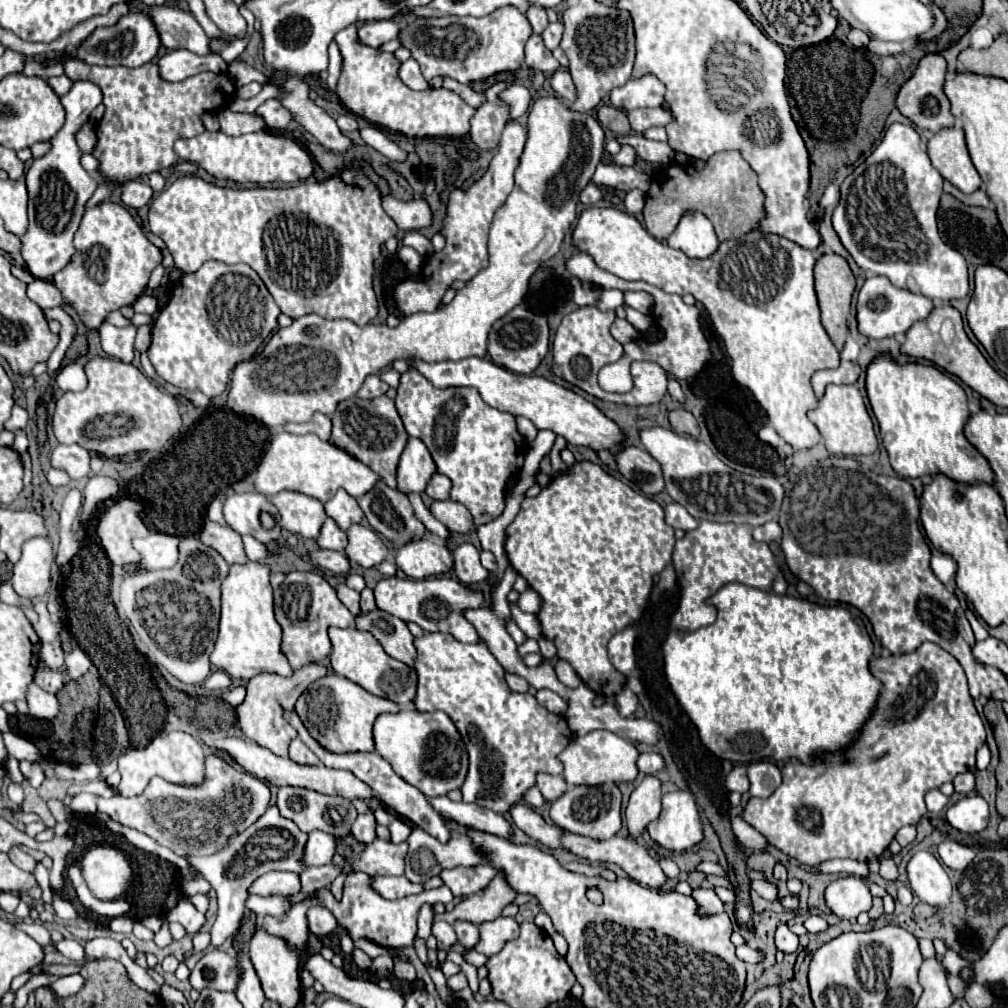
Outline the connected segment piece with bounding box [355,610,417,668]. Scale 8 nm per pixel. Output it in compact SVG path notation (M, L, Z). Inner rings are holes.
M373 610L365 616L355 616L355 626L371 632L391 658L397 658L411 668L415 666L417 652L413 646L413 636L403 620L381 610Z

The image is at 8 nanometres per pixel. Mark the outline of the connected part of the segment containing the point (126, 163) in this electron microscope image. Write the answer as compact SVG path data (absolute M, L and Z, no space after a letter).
M69 60L65 64L65 74L73 80L91 80L103 90L105 114L95 130L97 144L93 156L99 162L97 174L117 188L129 180L175 166L179 162L173 148L175 140L193 138L205 132L201 116L205 112L225 108L235 92L229 74L201 72L197 76L185 78L183 82L167 82L159 76L159 66L155 62L143 64L139 68L109 68Z

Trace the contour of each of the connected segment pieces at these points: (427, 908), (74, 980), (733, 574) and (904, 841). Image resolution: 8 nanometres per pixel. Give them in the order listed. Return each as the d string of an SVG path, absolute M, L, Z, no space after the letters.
M423 904L421 912L419 912L419 930L417 930L417 936L427 940L427 936L431 936L431 926L433 926L431 904Z
M75 972L75 974L63 976L57 982L53 982L51 992L59 998L69 998L69 996L75 996L83 988L83 984L85 984L85 978L79 972Z
M701 520L695 530L685 532L685 538L677 540L673 552L673 568L679 584L679 606L669 618L669 630L695 632L699 626L707 626L717 618L715 606L707 600L727 582L741 582L769 592L779 568L775 556L765 542L757 542L751 536L749 524L719 524Z
M903 826L903 828L895 834L895 840L897 840L901 846L909 846L909 844L915 840L915 826Z

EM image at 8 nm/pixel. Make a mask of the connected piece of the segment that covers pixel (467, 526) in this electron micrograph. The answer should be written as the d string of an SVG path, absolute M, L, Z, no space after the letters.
M443 500L443 502L433 502L431 514L441 520L451 532L457 534L469 534L475 530L475 522L471 512L453 500Z

